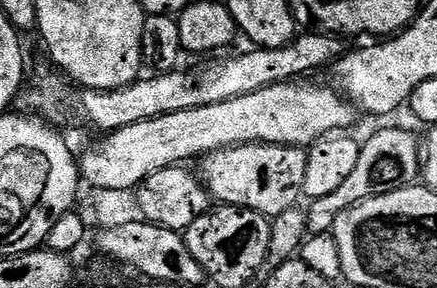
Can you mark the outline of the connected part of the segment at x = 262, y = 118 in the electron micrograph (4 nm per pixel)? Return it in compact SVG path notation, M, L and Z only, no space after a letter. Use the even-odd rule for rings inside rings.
M300 80L287 81L284 85L272 85L267 87L263 91L255 91L251 95L243 95L239 99L227 99L223 103L211 103L207 107L191 107L191 111L175 111L174 113L168 113L167 115L159 115L155 119L150 121L144 121L143 123L135 123L131 127L123 127L122 129L116 129L114 133L102 136L101 142L98 145L93 145L85 154L80 154L79 157L79 173L89 185L93 185L94 190L110 189L110 191L123 191L136 190L138 185L141 185L151 175L155 175L155 171L163 171L164 169L171 169L180 166L182 163L189 163L185 161L196 162L198 159L205 157L209 153L214 153L220 149L230 149L236 145L252 145L254 143L260 143L262 145L295 145L298 147L308 147L314 145L316 141L321 140L322 137L328 137L336 134L338 131L349 131L349 128L353 125L353 113L355 109L352 104L336 88L330 87L328 89L325 85L301 85Z

